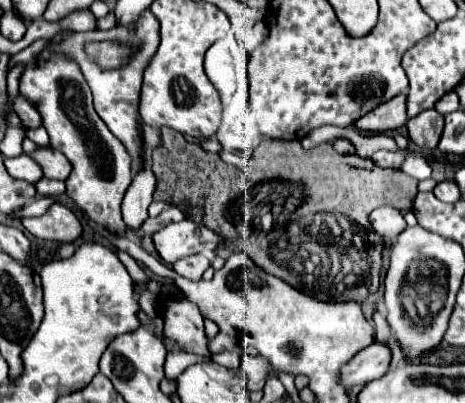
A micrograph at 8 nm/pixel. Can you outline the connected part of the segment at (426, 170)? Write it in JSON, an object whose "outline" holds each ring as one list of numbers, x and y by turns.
{"outline":[[419,152,409,154,407,160,405,160,405,164,401,166,401,170,403,170,405,174,417,178,417,180,425,180,425,178,431,176,431,166,429,166,427,158,425,158,423,154,419,154]]}

